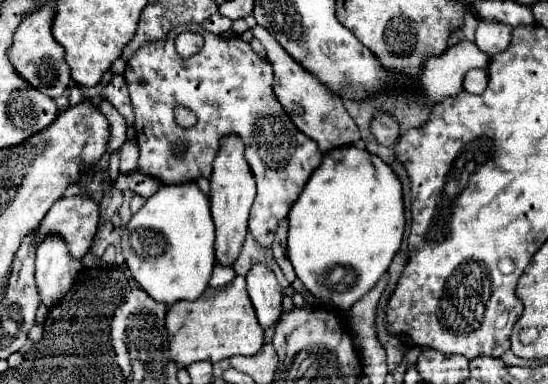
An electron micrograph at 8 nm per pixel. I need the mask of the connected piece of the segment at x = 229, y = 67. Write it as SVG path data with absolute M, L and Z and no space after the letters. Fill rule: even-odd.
M201 24L177 26L165 42L151 42L133 56L133 62L127 64L125 80L129 84L135 112L133 126L141 150L139 170L157 176L165 184L193 182L199 176L209 178L221 136L241 134L241 138L245 138L245 158L249 158L249 166L257 178L257 198L251 208L249 230L261 246L271 248L277 224L287 218L309 176L321 164L323 154L317 142L293 126L291 118L277 102L271 86L273 70L269 62L259 58L239 36L221 40L217 34L205 32ZM181 32L195 32L205 40L201 52L187 60L179 58L175 52L175 38ZM177 106L193 110L197 124L181 128L175 122ZM173 144L185 146L181 156L173 154Z

